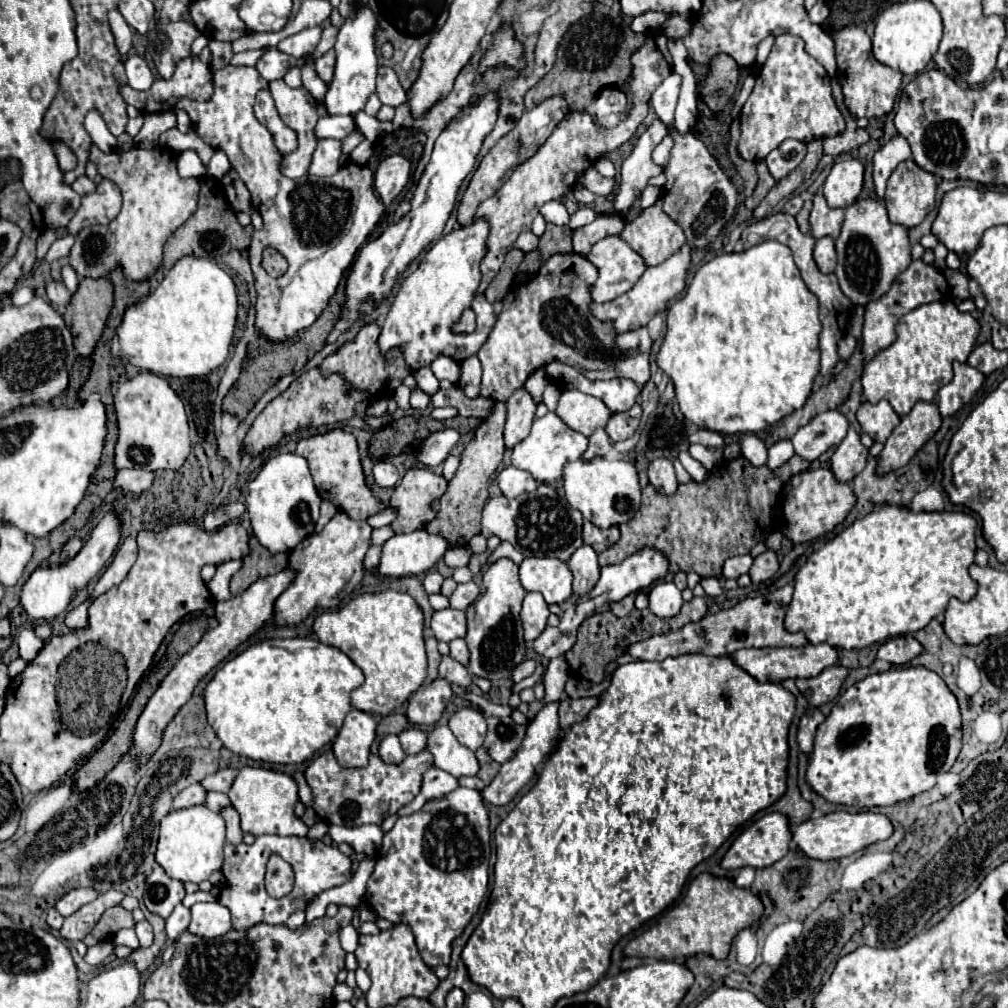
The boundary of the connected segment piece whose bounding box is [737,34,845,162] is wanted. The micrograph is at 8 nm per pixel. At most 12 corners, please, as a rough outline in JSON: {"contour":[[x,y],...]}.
{"contour":[[777,36],[741,110],[737,152],[837,136],[825,68]]}

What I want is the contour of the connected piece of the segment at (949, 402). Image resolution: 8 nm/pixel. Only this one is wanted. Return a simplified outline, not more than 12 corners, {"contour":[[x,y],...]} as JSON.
{"contour":[[953,364],[953,380],[939,388],[941,418],[953,416],[981,388],[985,376]]}

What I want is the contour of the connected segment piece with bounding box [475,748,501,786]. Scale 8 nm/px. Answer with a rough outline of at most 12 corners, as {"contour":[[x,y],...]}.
{"contour":[[479,748],[477,760],[481,764],[479,778],[487,786],[499,772],[495,762],[485,748]]}

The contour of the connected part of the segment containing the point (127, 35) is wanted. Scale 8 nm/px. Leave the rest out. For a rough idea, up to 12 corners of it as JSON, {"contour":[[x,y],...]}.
{"contour":[[119,10],[109,12],[119,54],[127,56],[133,38]]}

